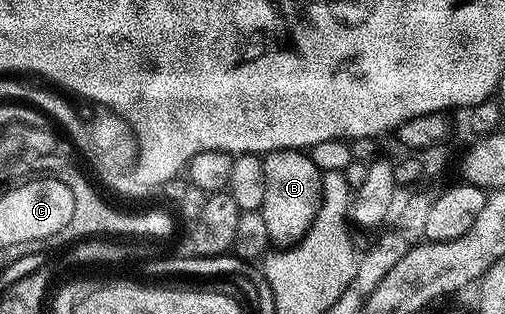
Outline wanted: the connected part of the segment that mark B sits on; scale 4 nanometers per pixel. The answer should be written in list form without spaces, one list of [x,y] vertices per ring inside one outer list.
[[[300,149],[270,151],[263,156],[266,169],[266,194],[262,197],[260,216],[270,229],[272,243],[291,245],[306,234],[320,208],[322,172],[314,165],[311,154]]]

